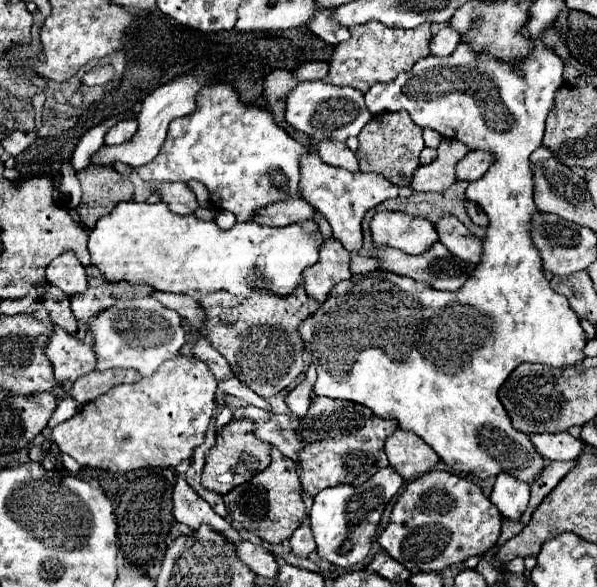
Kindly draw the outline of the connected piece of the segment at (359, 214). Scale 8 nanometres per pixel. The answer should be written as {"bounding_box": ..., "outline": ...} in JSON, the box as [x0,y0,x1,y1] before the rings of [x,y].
{"bounding_box":[301,146,399,252],"outline":[[[313,146],[309,154],[301,160],[301,194],[303,198],[315,206],[319,214],[327,218],[327,222],[333,228],[335,240],[343,244],[343,248],[351,252],[359,252],[363,246],[363,232],[361,232],[361,222],[367,214],[367,210],[375,208],[377,204],[395,198],[399,194],[399,186],[387,182],[379,174],[365,174],[365,172],[349,172],[343,168],[335,168],[325,164],[323,160],[317,158]]]}

